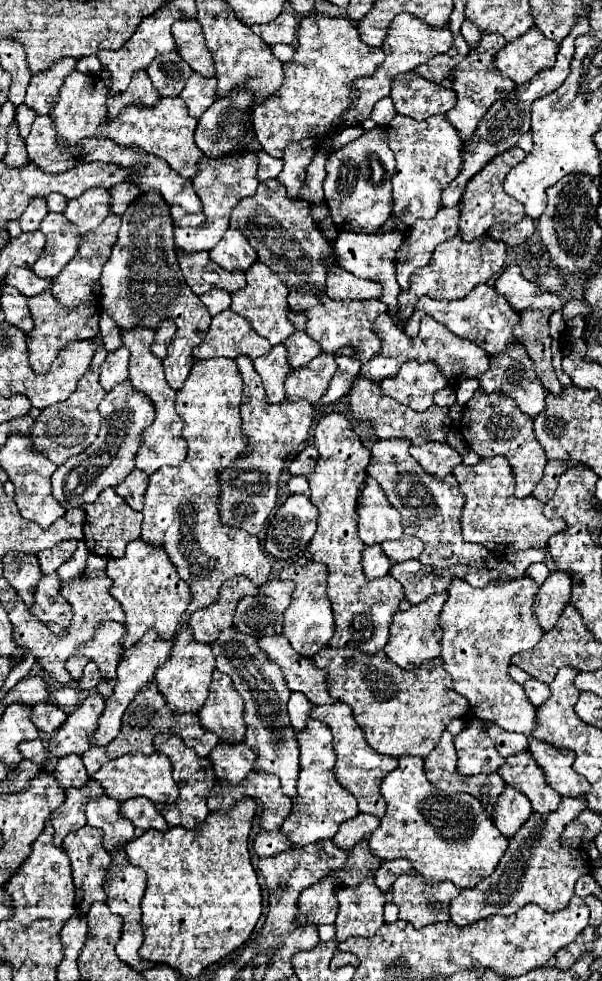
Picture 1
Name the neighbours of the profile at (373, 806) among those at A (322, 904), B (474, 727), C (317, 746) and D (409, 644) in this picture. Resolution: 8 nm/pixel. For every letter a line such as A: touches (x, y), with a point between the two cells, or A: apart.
A: apart
B: apart
C: touches (334, 762)
D: apart

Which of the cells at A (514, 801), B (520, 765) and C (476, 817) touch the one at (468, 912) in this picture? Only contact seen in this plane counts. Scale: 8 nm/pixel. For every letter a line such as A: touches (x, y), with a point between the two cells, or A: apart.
A: touches (522, 825)
B: touches (550, 811)
C: touches (493, 870)

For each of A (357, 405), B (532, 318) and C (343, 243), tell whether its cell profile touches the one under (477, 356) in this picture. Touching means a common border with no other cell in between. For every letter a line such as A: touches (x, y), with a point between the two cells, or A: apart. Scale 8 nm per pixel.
A: touches (368, 379)
B: apart
C: touches (393, 323)

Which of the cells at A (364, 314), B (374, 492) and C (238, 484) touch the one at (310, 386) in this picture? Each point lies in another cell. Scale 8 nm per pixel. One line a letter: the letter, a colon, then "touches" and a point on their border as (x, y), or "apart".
A: touches (328, 352)
B: apart
C: touches (298, 399)

